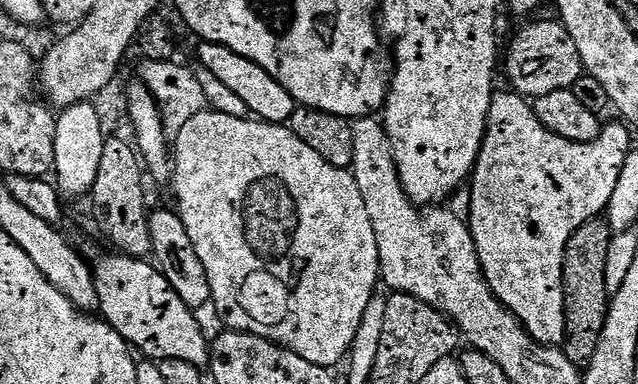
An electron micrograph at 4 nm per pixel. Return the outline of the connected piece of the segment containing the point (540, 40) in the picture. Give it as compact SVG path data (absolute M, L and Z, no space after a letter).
M559 21L553 23L528 23L512 39L508 47L508 60L503 60L502 67L508 70L508 79L511 90L516 94L531 97L533 100L541 99L543 95L549 95L555 91L567 91L578 81L578 77L585 74L582 61L578 57L578 49L574 41L570 41L570 33L566 33L564 24Z

